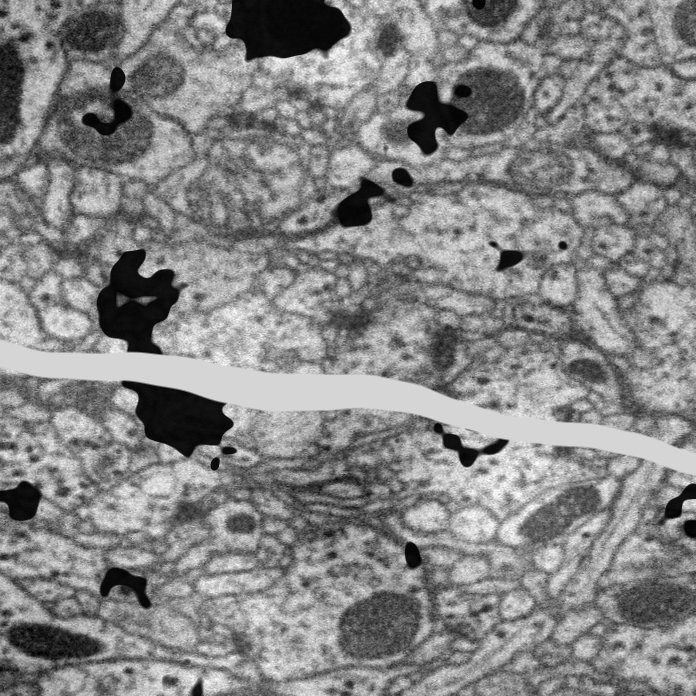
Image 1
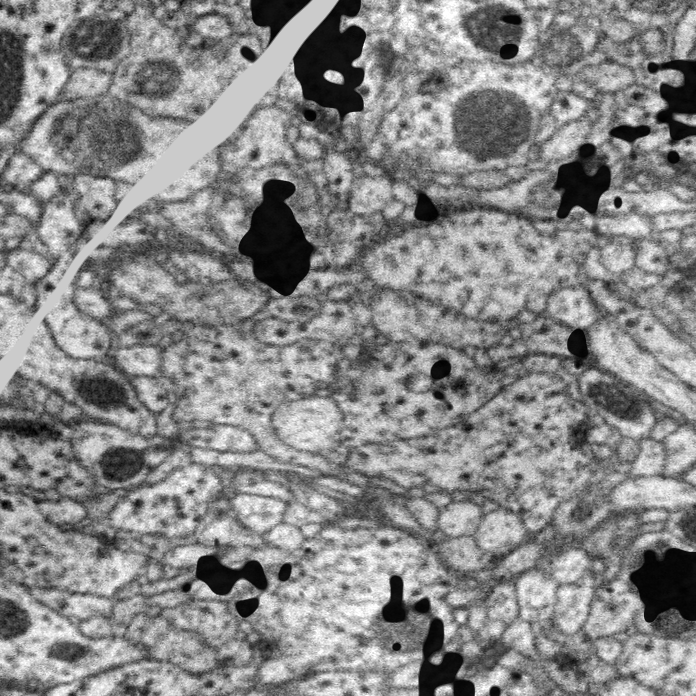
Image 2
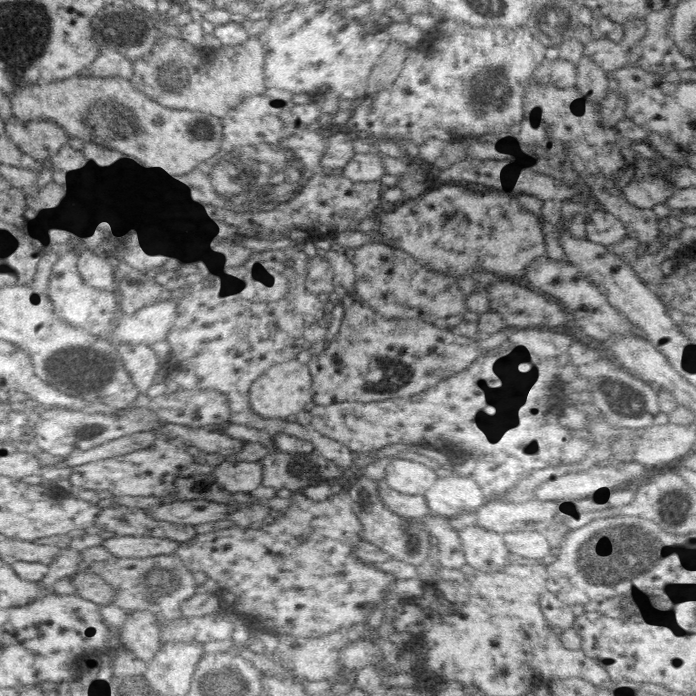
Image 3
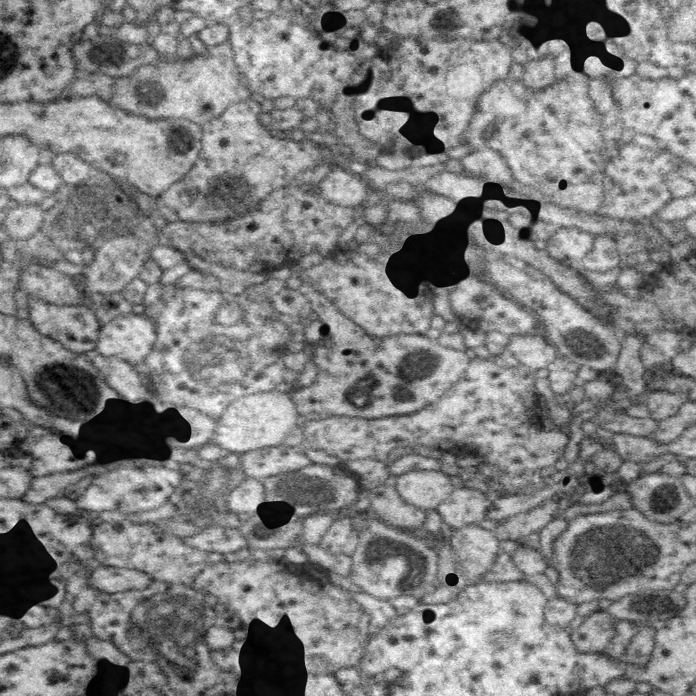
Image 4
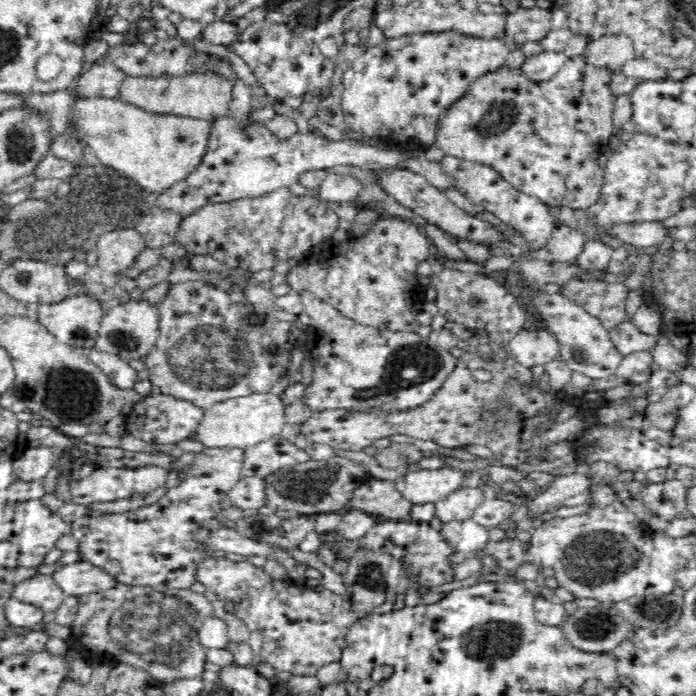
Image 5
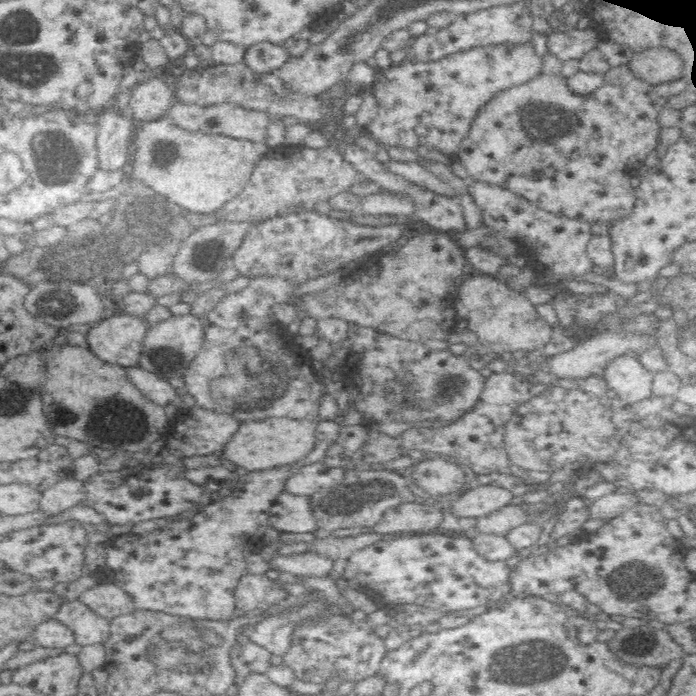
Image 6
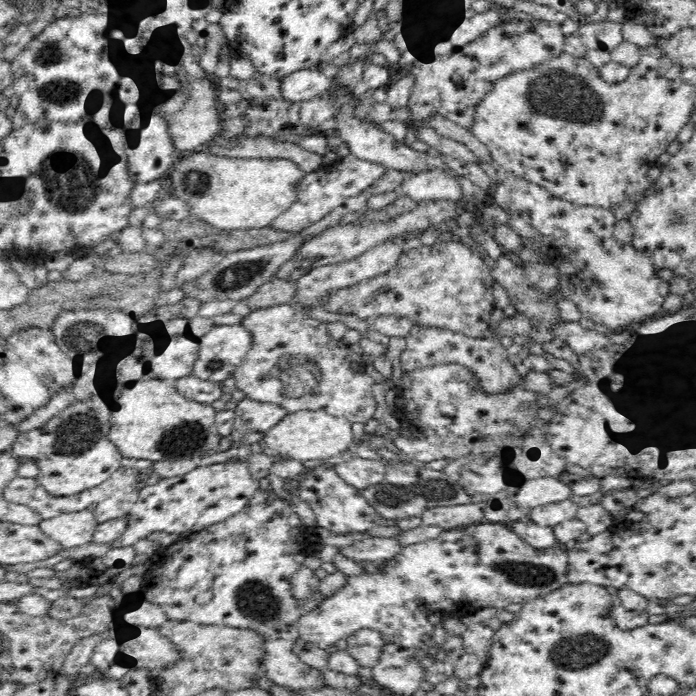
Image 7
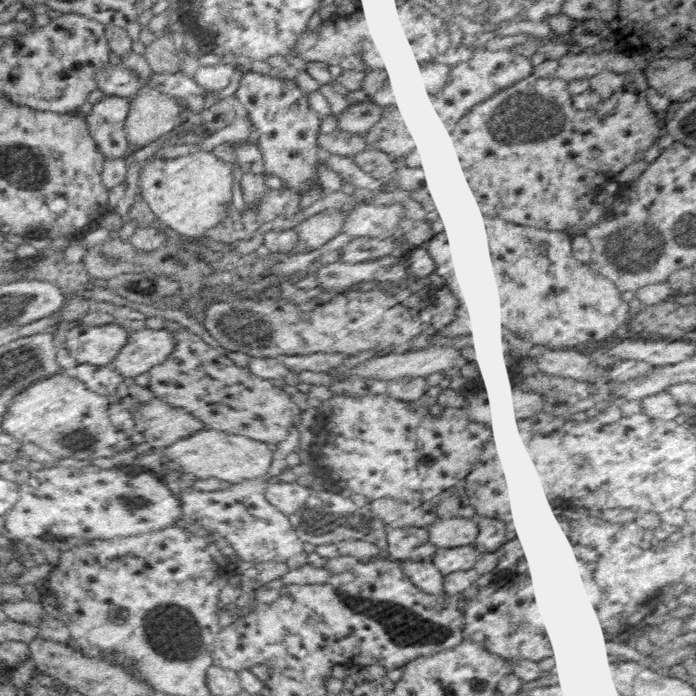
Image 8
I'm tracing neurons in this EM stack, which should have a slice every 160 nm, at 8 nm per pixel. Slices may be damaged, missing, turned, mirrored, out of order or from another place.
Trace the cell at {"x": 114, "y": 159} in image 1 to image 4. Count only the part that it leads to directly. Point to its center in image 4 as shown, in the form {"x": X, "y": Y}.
{"x": 150, "y": 154}

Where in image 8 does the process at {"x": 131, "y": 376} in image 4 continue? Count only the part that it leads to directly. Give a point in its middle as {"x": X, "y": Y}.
{"x": 102, "y": 380}

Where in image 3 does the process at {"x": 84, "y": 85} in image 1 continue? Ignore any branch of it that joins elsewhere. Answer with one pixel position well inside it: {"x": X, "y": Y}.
{"x": 113, "y": 63}

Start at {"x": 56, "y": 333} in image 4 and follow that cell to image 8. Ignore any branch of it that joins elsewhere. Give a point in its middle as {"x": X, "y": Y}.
{"x": 99, "y": 345}

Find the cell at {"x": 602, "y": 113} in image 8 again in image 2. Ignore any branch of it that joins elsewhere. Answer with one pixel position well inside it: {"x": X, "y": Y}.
{"x": 651, "y": 258}

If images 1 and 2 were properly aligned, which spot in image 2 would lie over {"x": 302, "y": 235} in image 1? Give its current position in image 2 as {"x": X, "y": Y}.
{"x": 318, "y": 263}

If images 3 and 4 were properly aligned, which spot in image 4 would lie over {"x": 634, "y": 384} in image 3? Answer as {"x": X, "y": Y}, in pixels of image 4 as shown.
{"x": 602, "y": 392}

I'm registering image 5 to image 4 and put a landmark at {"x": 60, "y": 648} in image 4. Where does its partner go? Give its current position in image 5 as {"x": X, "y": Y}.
{"x": 47, "y": 642}

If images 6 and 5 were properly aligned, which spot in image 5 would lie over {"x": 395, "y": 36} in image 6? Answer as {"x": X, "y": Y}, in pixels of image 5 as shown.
{"x": 361, "y": 16}

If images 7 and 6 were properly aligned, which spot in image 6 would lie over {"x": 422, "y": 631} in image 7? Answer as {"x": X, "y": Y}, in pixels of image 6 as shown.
{"x": 366, "y": 640}

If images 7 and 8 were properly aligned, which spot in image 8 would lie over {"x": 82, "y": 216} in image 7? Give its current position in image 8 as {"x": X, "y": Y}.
{"x": 48, "y": 199}

